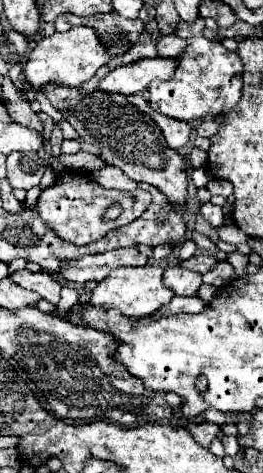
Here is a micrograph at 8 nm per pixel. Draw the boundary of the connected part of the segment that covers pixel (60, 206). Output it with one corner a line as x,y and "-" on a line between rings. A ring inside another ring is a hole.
63,172
59,174
57,182
43,190
37,202
37,210
41,214
41,218
67,242
73,242
77,246
85,246
91,244
99,238
103,238
107,232
131,224
133,220
137,220
145,208
151,202
151,194
137,188
137,190
107,190
103,186
97,186
95,182
89,182
89,178
85,178
85,174
81,172
-
119,202
121,216
115,220
103,220
105,212
109,210
111,204

